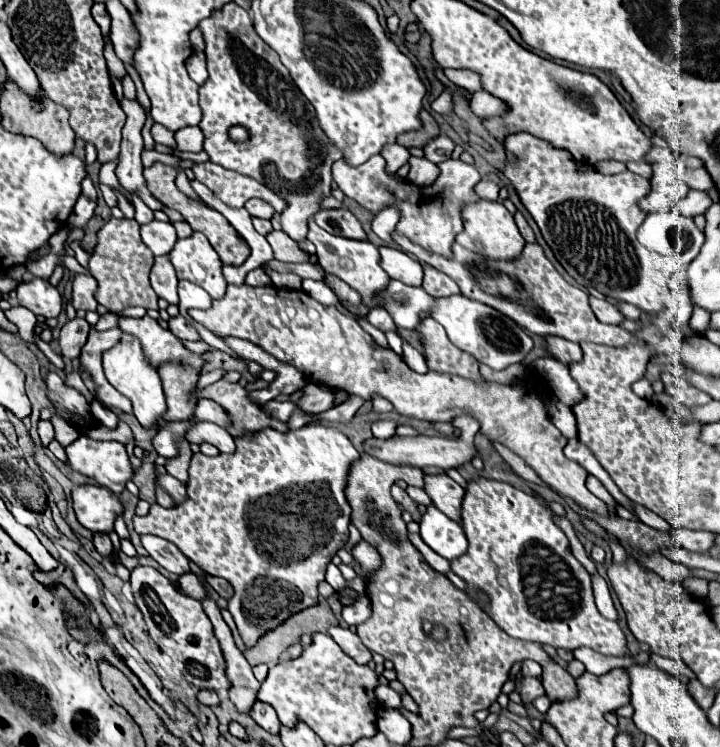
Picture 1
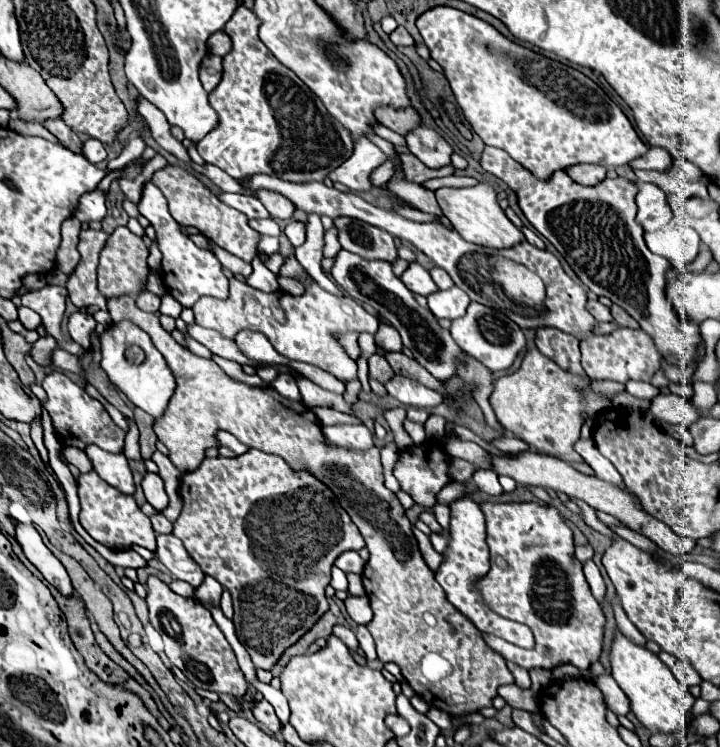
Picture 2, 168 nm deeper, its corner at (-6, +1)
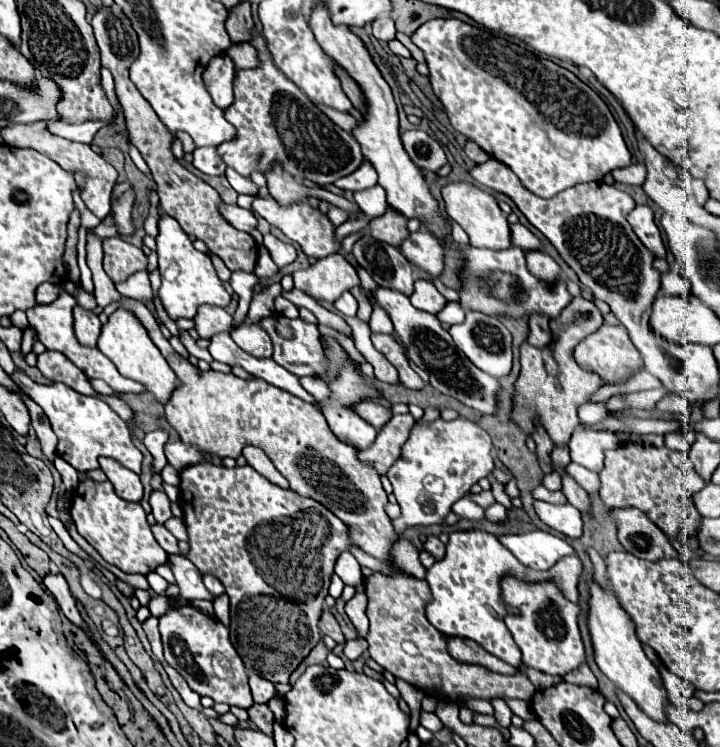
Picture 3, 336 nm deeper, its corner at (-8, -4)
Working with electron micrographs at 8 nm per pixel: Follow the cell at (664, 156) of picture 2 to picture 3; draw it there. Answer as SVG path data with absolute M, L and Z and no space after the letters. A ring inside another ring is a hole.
M630 164L630 166L626 166L626 168L614 170L614 172L612 172L612 178L614 178L614 182L620 182L620 184L640 186L640 184L644 184L646 170L644 170L644 164Z

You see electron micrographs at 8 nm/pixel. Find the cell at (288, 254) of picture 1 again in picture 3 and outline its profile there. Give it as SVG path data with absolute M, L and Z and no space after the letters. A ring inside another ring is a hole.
M262 246L260 252L258 252L258 262L256 262L256 272L254 272L254 274L256 274L258 278L270 278L270 276L274 276L278 271L279 269L276 264L272 262L268 250Z

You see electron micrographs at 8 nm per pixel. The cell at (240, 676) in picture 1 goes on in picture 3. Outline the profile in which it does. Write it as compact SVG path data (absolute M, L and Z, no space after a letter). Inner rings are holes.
M204 574L204 576L202 576L202 582L204 582L204 586L206 586L214 596L224 594L224 586L222 586L222 584L220 584L220 580L218 580L218 578L214 578L212 574Z

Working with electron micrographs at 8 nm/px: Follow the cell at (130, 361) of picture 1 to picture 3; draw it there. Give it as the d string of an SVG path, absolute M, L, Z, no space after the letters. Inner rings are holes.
M118 308L114 314L110 314L108 322L102 328L102 336L98 340L98 350L102 354L106 354L116 368L120 368L120 374L140 382L146 386L146 390L150 394L156 396L158 402L168 402L168 398L172 396L174 388L178 386L176 374L172 372L172 368L168 366L168 362L164 360L164 356L160 354L160 350L154 346L154 342L150 340L146 328L142 326L142 322L126 308Z

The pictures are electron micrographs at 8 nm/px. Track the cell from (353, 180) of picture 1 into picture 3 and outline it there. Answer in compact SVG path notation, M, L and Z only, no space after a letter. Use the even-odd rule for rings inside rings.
M364 162L360 166L360 170L352 172L350 176L344 176L340 180L336 180L334 184L342 190L350 190L350 192L356 192L356 190L364 190L364 188L372 188L376 186L378 176L374 170L372 170L372 164L370 162Z

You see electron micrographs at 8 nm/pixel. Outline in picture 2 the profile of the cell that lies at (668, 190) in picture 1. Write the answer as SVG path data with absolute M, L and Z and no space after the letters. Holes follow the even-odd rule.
M640 183L640 191L636 195L638 203L638 223L650 231L658 229L660 223L670 219L670 205L666 201L666 193L654 183Z

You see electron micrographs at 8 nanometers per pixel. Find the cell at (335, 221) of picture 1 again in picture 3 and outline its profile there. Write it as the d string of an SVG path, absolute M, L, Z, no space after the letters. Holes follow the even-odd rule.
M366 234L354 244L352 252L358 264L374 278L378 286L402 292L406 296L414 292L414 272L394 246Z

